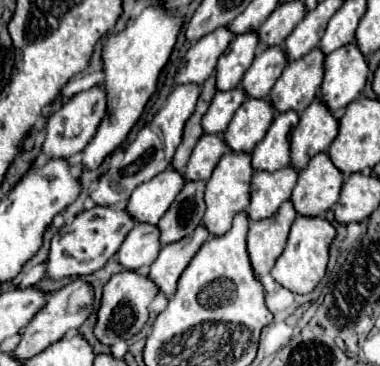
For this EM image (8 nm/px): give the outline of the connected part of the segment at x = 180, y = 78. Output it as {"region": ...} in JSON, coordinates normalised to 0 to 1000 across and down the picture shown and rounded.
{"region":[[[600,68],[574,74],[568,85],[537,96],[521,117],[511,117],[489,156],[484,156],[484,189],[474,189],[458,210],[463,227],[516,227],[532,232],[568,189],[574,156],[595,139],[605,112],[616,107],[616,90],[600,79]]]}

